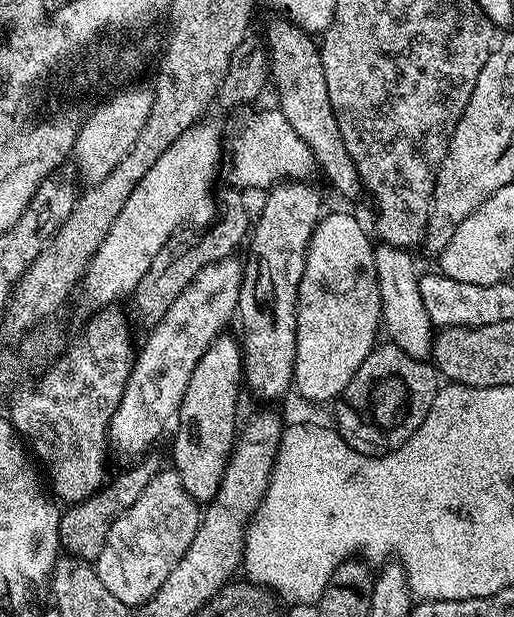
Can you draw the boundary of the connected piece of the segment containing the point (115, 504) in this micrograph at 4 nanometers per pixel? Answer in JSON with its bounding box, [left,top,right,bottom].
[58,451,160,562]

